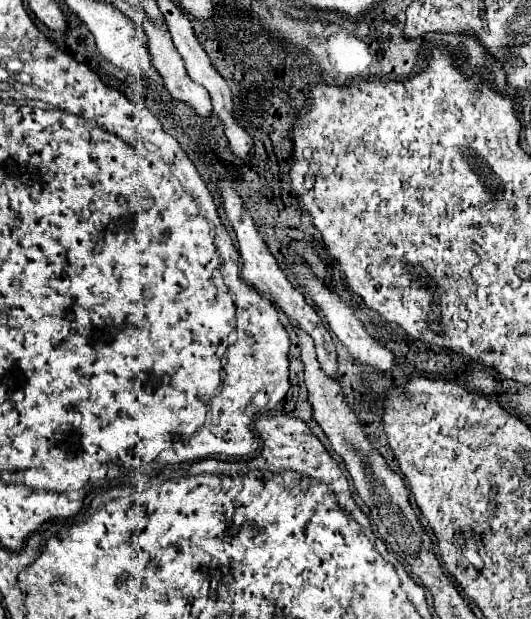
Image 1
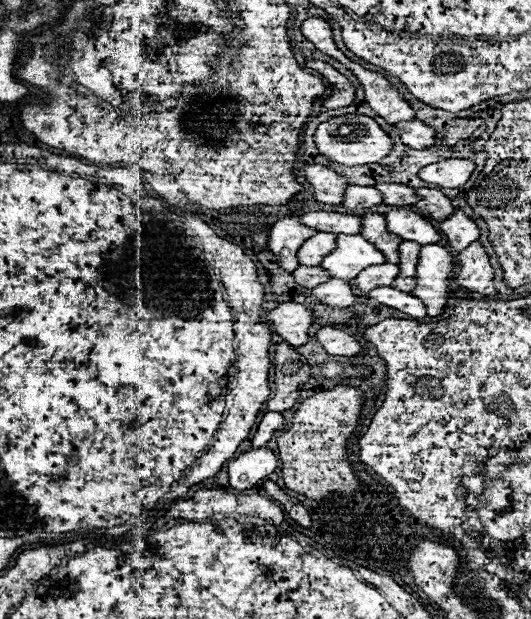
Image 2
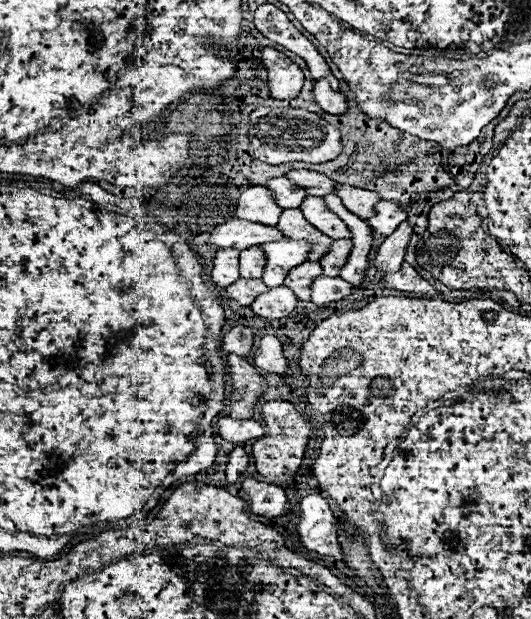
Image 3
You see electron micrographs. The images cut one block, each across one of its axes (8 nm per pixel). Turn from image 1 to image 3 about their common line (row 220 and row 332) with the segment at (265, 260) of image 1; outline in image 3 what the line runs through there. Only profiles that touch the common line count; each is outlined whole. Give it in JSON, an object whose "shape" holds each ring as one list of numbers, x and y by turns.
{"shape":[[234,326,226,336,224,336,224,350,228,354,238,354,238,356,248,356,254,344,254,334,248,326]]}

